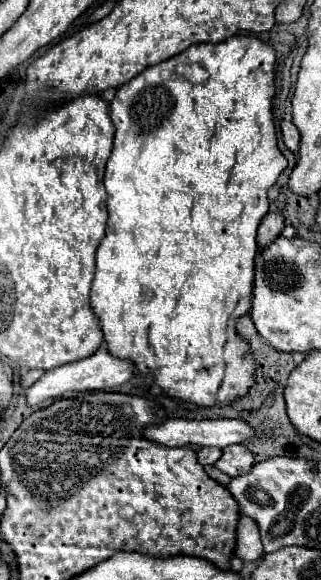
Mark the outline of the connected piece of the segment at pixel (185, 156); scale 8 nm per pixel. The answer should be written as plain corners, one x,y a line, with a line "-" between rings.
234,36
234,38
228,38
228,40
220,42
220,44
194,44
194,46
186,48
182,54
178,54
178,56
174,56
170,60
164,60
164,62
160,62
156,66
146,68
142,74
132,78
128,84
120,86
114,100
110,102
110,120
112,120
112,124
116,128
112,156
108,160
108,164
106,164
106,174
104,174
104,186
106,186
106,192
108,192
110,218
108,218
108,226
106,226
106,236
102,238
102,242
100,242
98,250
96,250
96,276
94,276
94,282
92,282
90,306
92,306
92,310
94,310
94,314
96,314
98,322
100,322
100,330
102,330
102,336
104,336
106,350
114,358
130,360
134,364
134,376
140,380
136,386
150,386
150,384
144,384
144,380
146,380
148,374
152,374
152,376
156,376
152,382
156,382
156,386
160,386
166,396
178,398
178,400
184,400
184,402
192,402
192,404
202,406
202,408
216,408
216,406
230,406
232,402
244,398
248,394
248,390
256,384
256,366
258,366
258,362
254,360
248,342
244,338
238,338
236,322
238,322
238,318
242,318
242,316
246,316
250,312
252,284
254,284
254,256
256,256
256,250
258,250
258,246
256,246
256,228
258,228
262,216
266,216
266,212
268,212
266,190
278,180
280,172
286,168
286,158
278,150
278,144
276,144
276,130
274,130
274,122
272,122
272,96
274,96
274,48
270,44
264,44
256,36

